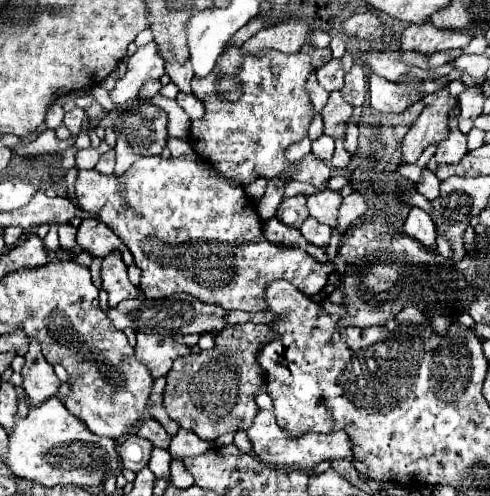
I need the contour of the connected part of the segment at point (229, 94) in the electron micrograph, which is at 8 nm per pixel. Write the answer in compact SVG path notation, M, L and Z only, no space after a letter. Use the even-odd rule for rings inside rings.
M237 47L227 49L219 59L213 71L199 79L193 79L193 95L205 105L205 115L191 123L189 143L195 149L195 153L211 163L217 171L223 175L229 175L233 181L241 185L249 185L257 181L257 177L263 177L267 181L273 179L285 179L293 181L291 177L283 177L293 163L287 161L285 151L289 145L301 141L307 137L307 127L313 119L313 103L307 93L307 79L313 73L311 57L297 53L297 55L285 55L277 51L267 51L263 55L243 55Z

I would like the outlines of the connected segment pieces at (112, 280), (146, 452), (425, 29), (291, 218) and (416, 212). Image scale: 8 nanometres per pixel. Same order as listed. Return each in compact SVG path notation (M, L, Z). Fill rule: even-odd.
M117 249L111 251L107 257L103 257L101 279L103 289L109 293L109 307L119 305L123 299L137 297L137 287L127 279L127 267Z
M129 435L129 437L117 447L123 467L127 467L127 469L131 469L131 471L139 471L139 469L143 469L143 467L149 463L151 449L153 449L153 445L151 445L147 439L141 439L141 437L137 437L137 435Z
M431 23L409 25L401 35L401 51L419 51L423 55L465 47L473 39L467 31L443 31Z
M295 195L289 199L283 199L283 203L277 209L277 219L281 219L289 227L299 227L307 217L307 207L305 207L305 195Z
M413 207L405 225L403 225L403 231L405 235L409 237L415 237L419 243L427 247L428 249L435 250L436 245L436 228L431 221L431 217L423 211L423 209L417 209Z

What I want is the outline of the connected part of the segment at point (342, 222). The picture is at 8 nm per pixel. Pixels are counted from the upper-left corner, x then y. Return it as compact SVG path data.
M351 193L349 197L345 197L343 203L341 203L341 207L339 207L337 225L333 227L333 231L337 231L337 233L343 235L343 231L345 231L357 217L361 217L361 215L365 213L365 209L367 209L365 199L363 199L359 193Z

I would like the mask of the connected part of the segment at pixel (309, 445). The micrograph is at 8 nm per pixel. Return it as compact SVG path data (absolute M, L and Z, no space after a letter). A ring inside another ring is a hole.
M259 411L253 425L247 429L247 437L253 445L255 455L265 461L271 467L293 467L293 469L301 469L301 471L314 471L321 461L325 460L340 460L340 459L353 459L351 457L351 445L349 439L343 431L337 433L327 433L327 435L319 435L319 433L307 433L299 439L291 439L287 437L277 421L273 411Z

